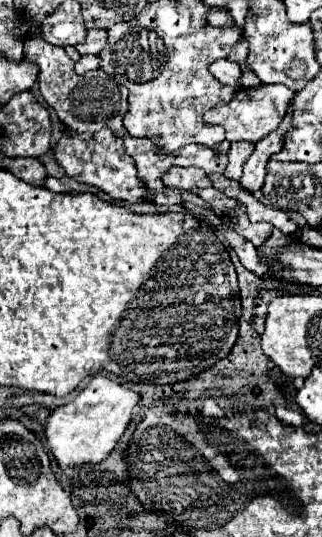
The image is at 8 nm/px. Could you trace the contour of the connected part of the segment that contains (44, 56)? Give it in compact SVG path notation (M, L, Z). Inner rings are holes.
M32 36L30 40L24 40L24 58L38 66L38 84L40 94L46 100L50 108L56 110L60 122L64 122L72 132L98 132L102 128L110 128L114 136L128 138L122 118L126 114L126 88L116 84L112 76L108 76L102 70L94 70L90 74L78 76L74 72L74 62L66 56L62 46L52 46L44 42L42 38ZM78 84L80 86L74 86Z

